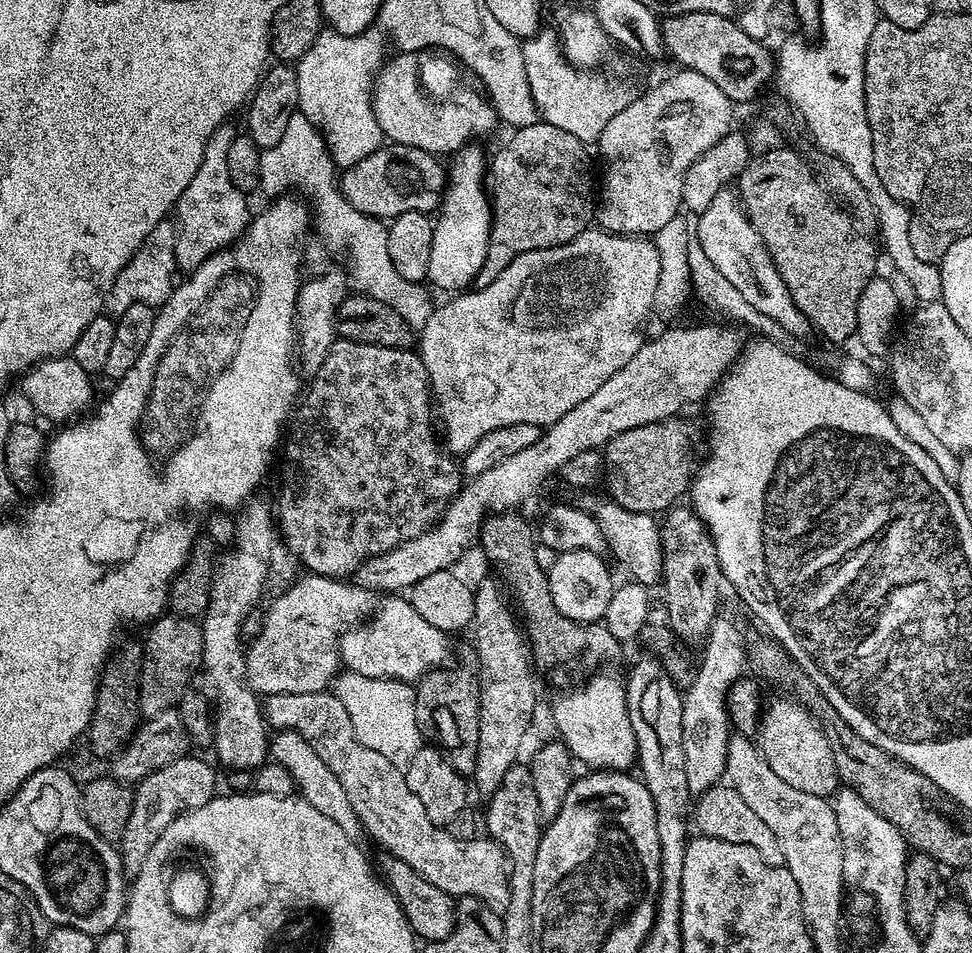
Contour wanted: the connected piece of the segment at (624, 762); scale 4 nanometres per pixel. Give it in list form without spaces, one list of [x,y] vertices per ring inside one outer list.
[[[592,676],[581,688],[573,692],[564,692],[557,700],[551,701],[554,722],[559,739],[568,747],[569,752],[577,761],[580,760],[592,770],[611,770],[613,772],[628,772],[637,763],[637,741],[638,734],[632,725],[634,716],[628,713],[629,697],[623,683],[619,684],[612,676]]]

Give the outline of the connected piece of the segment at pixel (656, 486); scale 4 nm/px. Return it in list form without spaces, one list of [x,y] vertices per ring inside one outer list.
[[[673,418],[659,424],[638,426],[618,434],[609,444],[605,444],[603,453],[603,475],[608,480],[607,495],[628,511],[663,514],[677,503],[680,495],[687,493],[692,486],[692,477],[698,467],[698,456],[692,449],[696,440],[696,428],[685,418]]]

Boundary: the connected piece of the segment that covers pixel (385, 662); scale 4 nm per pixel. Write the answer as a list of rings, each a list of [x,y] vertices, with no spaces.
[[[388,594],[379,601],[378,607],[370,617],[370,622],[365,622],[355,628],[348,629],[340,637],[340,663],[349,672],[357,672],[366,678],[375,680],[402,680],[405,682],[419,681],[432,669],[441,667],[448,656],[449,637],[438,631],[410,602],[400,594]]]

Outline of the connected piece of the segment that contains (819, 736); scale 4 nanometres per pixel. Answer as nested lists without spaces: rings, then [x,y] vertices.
[[[795,698],[783,699],[774,701],[769,706],[768,713],[763,713],[762,719],[764,718],[764,721],[761,724],[759,721],[758,724],[758,732],[760,728],[758,747],[764,754],[764,761],[778,774],[778,778],[782,778],[782,782],[794,786],[794,790],[802,790],[802,794],[831,797],[837,791],[840,779],[834,766],[834,754],[830,750],[830,742],[826,742],[824,727],[809,714],[799,700]]]

